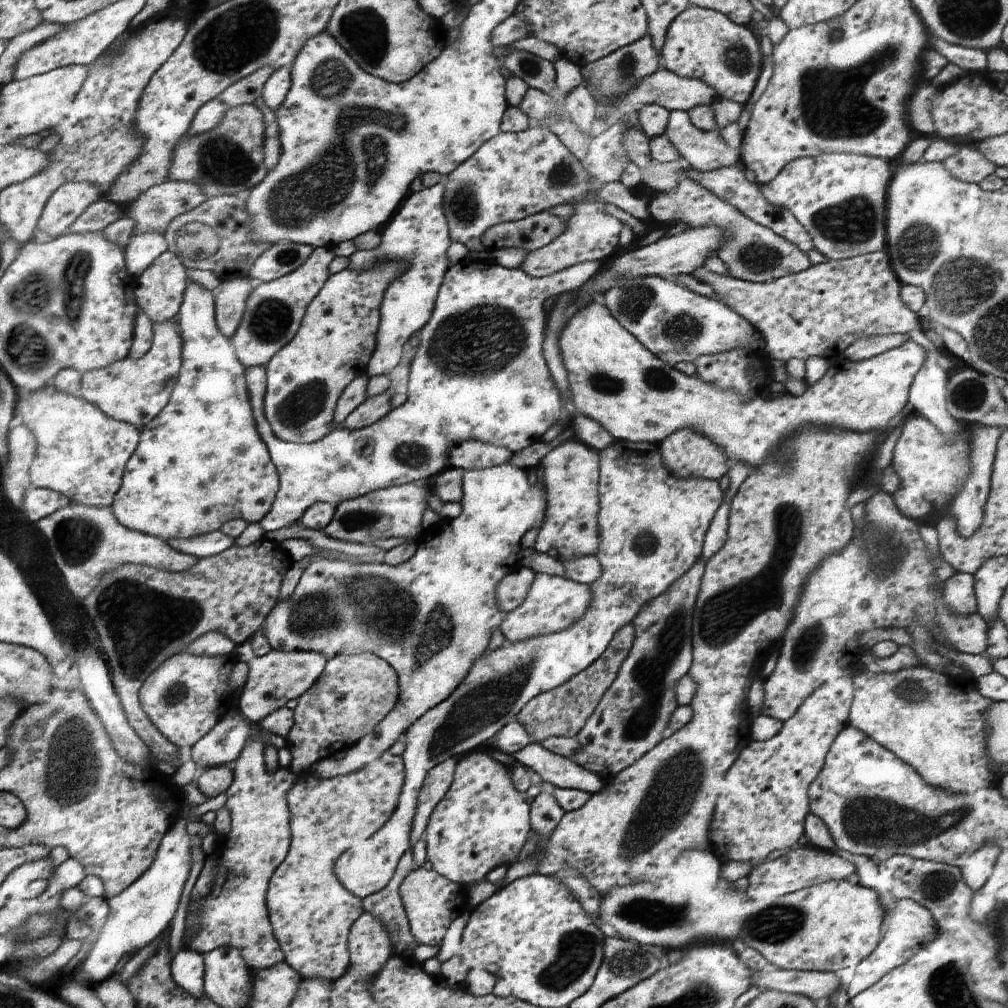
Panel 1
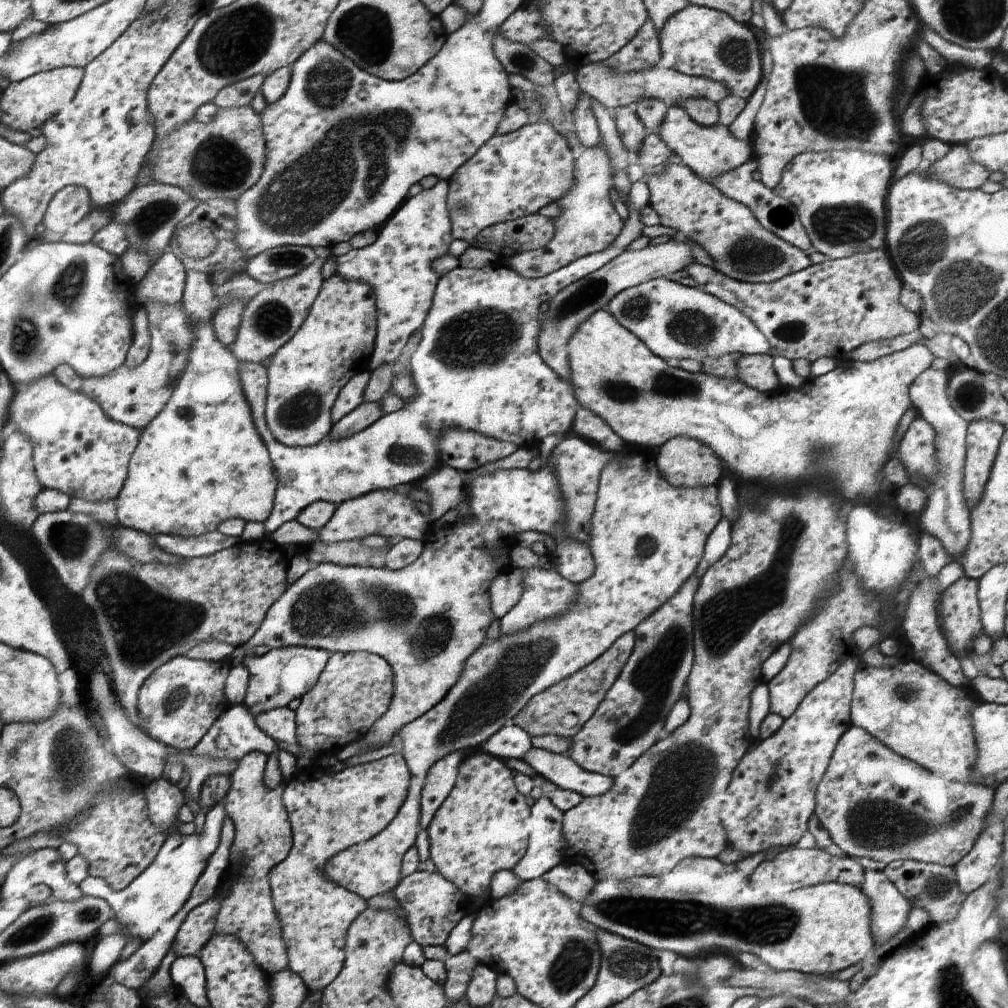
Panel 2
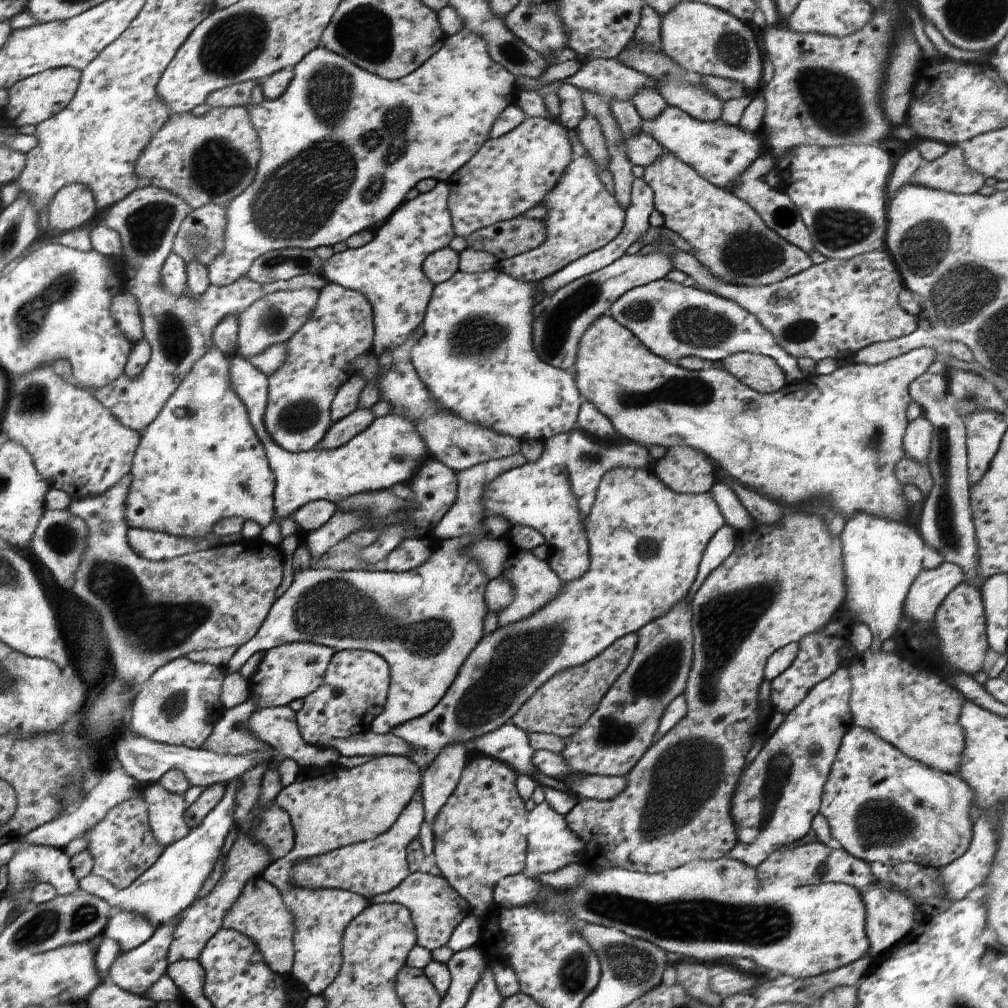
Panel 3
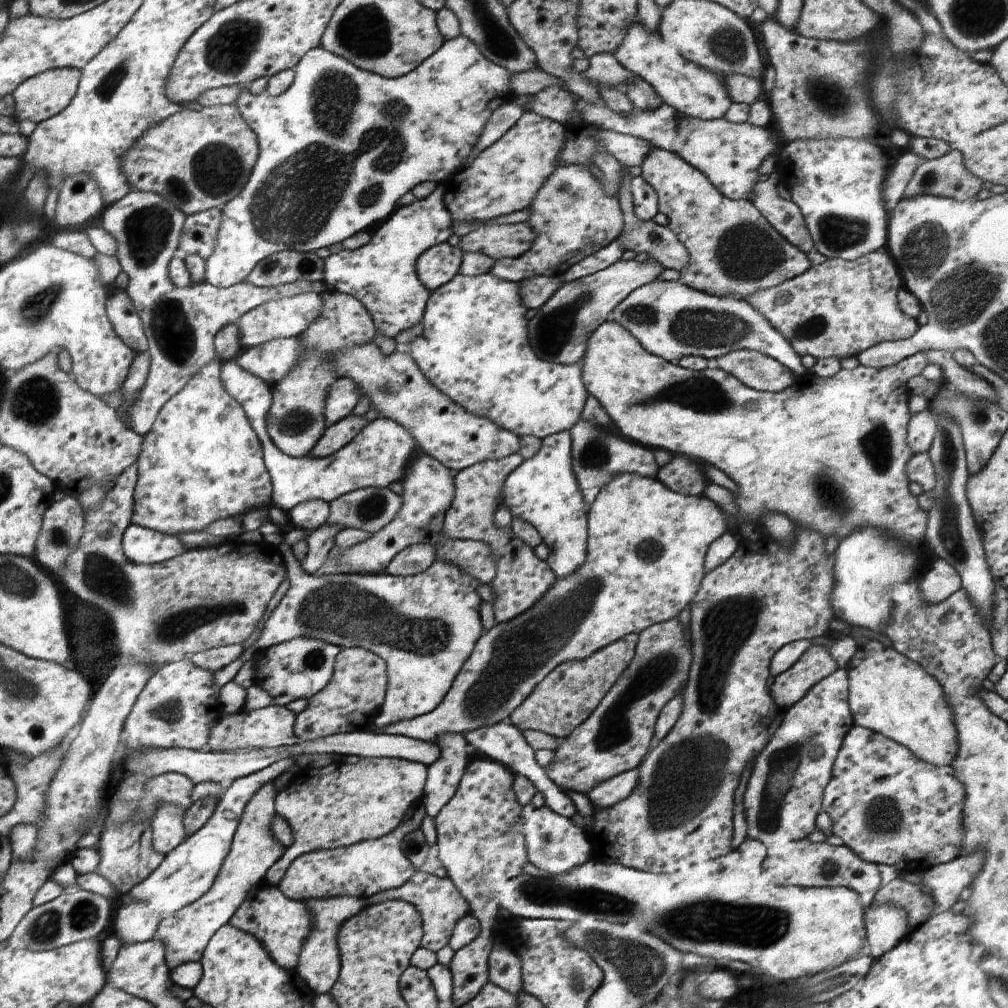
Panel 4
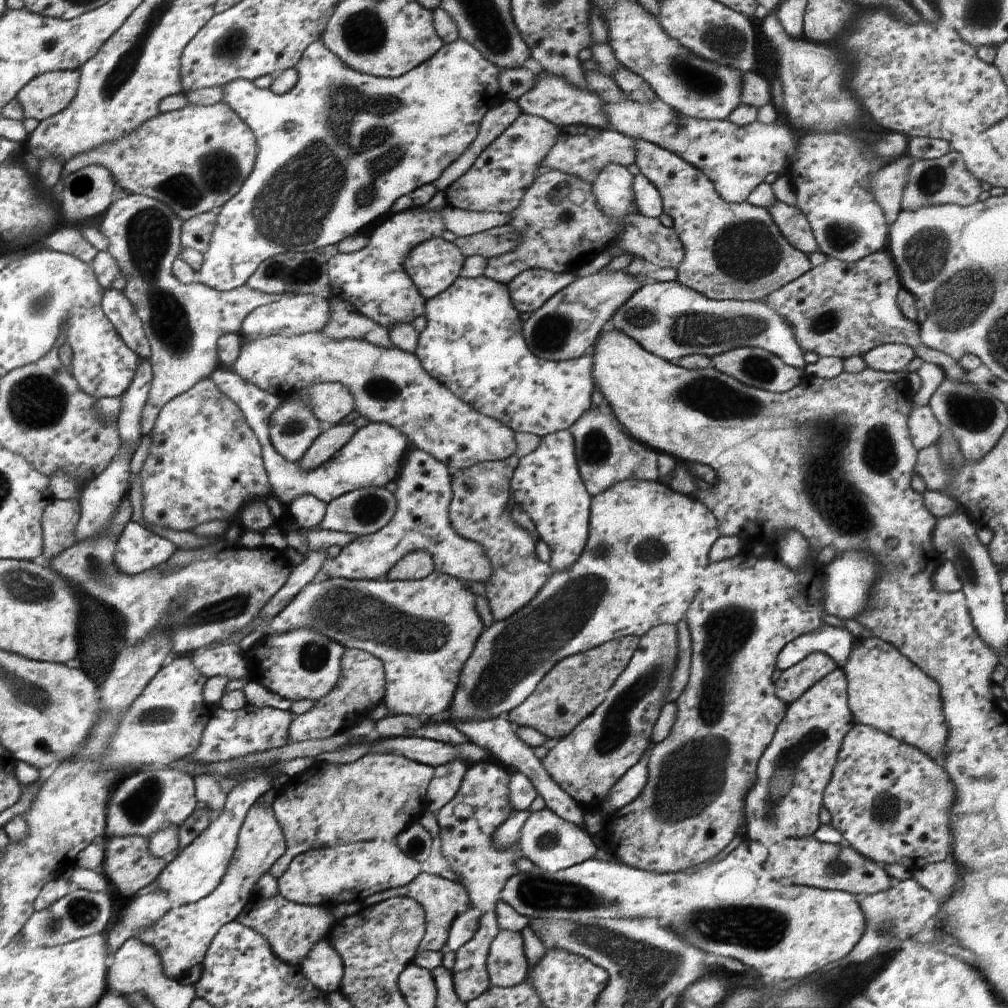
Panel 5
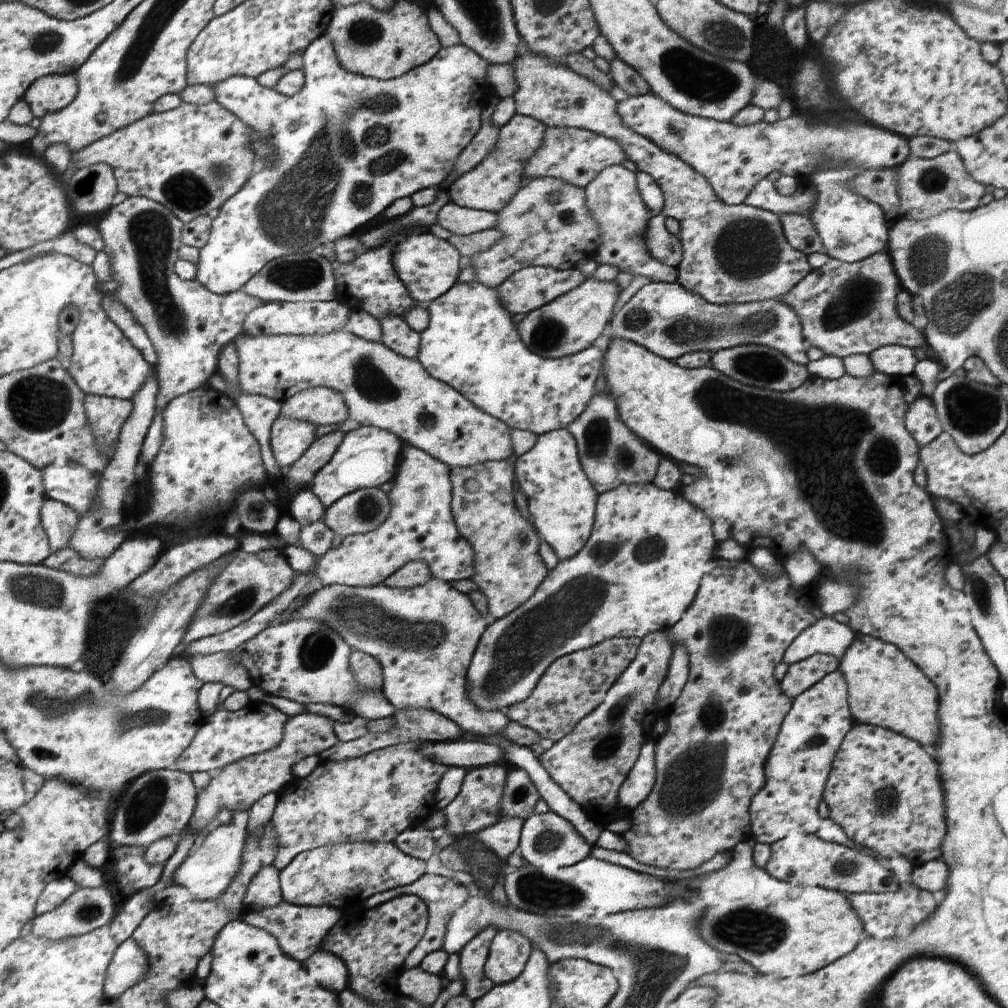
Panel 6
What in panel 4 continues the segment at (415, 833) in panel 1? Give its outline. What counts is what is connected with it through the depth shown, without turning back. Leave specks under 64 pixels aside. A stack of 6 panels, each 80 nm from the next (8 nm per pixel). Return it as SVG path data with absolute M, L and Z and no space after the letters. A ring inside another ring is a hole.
M440 735L435 740L442 756L428 766L422 796L425 814L436 818L442 807L456 794L459 782L470 761L469 742L465 735Z

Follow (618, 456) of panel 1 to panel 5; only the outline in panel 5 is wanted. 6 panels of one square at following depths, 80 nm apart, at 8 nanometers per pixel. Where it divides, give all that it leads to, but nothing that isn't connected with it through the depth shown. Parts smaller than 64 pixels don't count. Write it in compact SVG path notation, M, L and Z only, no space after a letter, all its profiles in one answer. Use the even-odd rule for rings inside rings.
M624 479L592 497L590 534L580 558L562 572L553 572L536 596L507 619L485 627L472 654L462 667L447 715L421 718L388 715L376 721L374 734L380 738L410 737L424 722L485 721L505 716L536 690L537 684L563 658L589 651L623 636L641 637L652 627L678 624L685 616L702 573L709 565L709 552L721 536L716 517L691 495L672 490L658 481ZM394 839L391 841L364 841L336 847L321 847L313 849L292 860L287 873L278 879L278 893L290 902L302 905L314 905L332 909L338 904L358 902L363 904L368 896L408 885L421 874L421 863L405 856L399 849Z

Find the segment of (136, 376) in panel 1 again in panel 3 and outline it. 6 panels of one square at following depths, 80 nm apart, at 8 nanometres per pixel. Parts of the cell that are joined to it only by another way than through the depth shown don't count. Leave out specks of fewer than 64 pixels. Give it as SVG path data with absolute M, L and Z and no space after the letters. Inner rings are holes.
M152 185L132 191L126 198L119 200L108 208L103 223L108 228L113 228L119 232L122 243L123 256L119 260L123 267L134 267L137 271L132 279L126 279L124 290L135 296L139 304L139 313L143 324L143 336L148 339L151 346L151 357L148 364L142 369L137 377L129 377L126 373L119 376L114 383L106 387L100 387L92 390L92 394L110 409L122 424L127 425L133 431L144 432L145 428L160 414L160 410L172 393L178 388L178 385L190 372L194 363L198 362L214 344L213 332L215 328L227 318L228 315L238 315L246 311L251 304L258 302L263 296L276 291L285 291L288 289L313 288L318 292L328 284L328 280L322 274L300 275L287 281L274 281L273 283L260 284L250 280L247 275L236 280L231 285L216 286L211 285L202 297L189 297L185 293L176 295L169 293L162 284L162 268L166 264L168 256L173 251L173 240L182 224L182 221L190 214L192 208L177 194L169 190L158 188Z

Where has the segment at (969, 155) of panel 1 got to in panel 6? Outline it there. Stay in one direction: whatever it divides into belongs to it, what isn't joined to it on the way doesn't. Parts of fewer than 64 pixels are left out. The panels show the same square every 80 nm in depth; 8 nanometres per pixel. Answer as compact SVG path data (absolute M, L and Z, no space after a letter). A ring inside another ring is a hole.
M945 152L933 159L908 157L899 167L897 193L899 196L899 216L911 219L936 216L948 209L971 211L978 208L985 186L976 182L966 172L963 160L955 152Z

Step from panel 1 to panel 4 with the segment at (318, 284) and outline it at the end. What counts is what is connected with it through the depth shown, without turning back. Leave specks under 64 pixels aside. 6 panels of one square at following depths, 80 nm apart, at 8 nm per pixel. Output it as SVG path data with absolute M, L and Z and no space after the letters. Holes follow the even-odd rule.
M315 292L300 293L291 297L278 297L248 311L237 320L242 349L259 347L262 343L270 343L272 339L297 337L320 314L322 297Z

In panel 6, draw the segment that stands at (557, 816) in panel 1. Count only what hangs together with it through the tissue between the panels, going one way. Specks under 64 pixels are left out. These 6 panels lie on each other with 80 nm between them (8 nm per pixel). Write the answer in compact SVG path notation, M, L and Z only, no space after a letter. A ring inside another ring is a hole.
M550 809L540 814L532 813L523 822L519 848L526 863L546 871L575 865L592 852L591 844L588 844L574 826Z

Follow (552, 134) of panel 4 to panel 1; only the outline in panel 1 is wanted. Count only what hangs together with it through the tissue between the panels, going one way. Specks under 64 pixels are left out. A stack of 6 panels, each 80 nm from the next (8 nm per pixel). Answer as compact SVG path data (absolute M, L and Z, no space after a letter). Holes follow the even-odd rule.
M532 123L525 131L517 133L498 133L488 142L485 142L462 164L459 164L450 174L444 178L443 213L449 226L451 242L460 242L472 253L486 252L482 244L482 235L491 226L517 221L536 213L550 210L554 205L582 203L583 201L597 201L603 204L615 204L637 218L645 222L652 218L648 208L648 197L635 197L631 189L621 181L612 181L603 184L603 187L593 187L589 174L584 165L572 155L572 152L560 142L548 129L548 125Z

